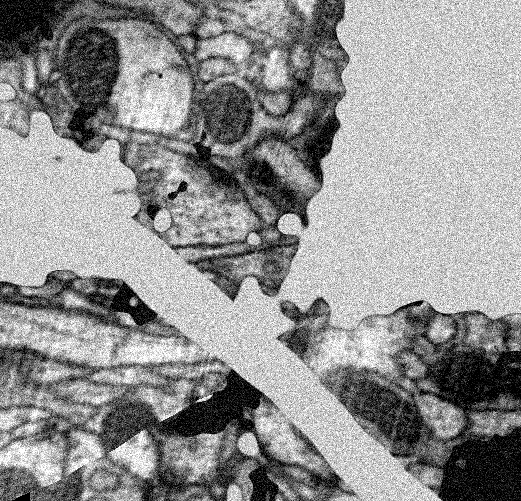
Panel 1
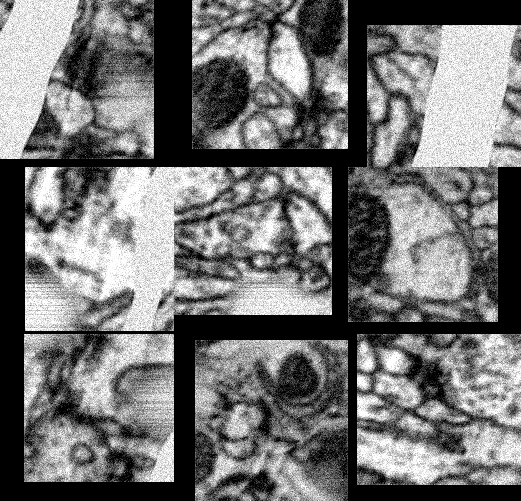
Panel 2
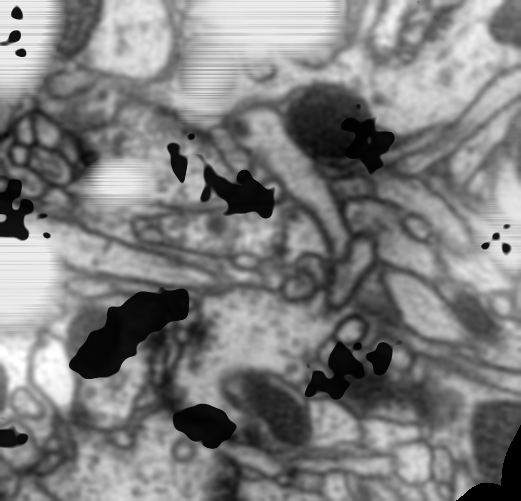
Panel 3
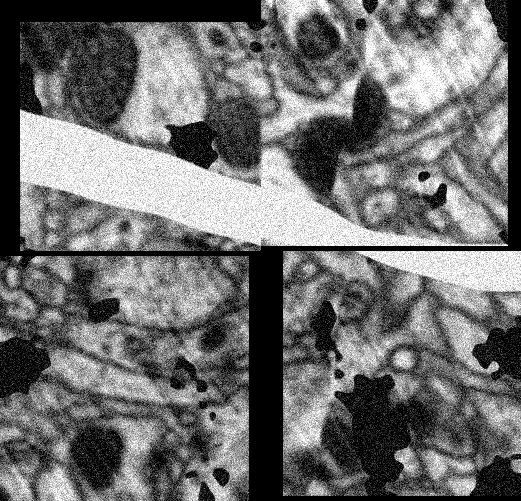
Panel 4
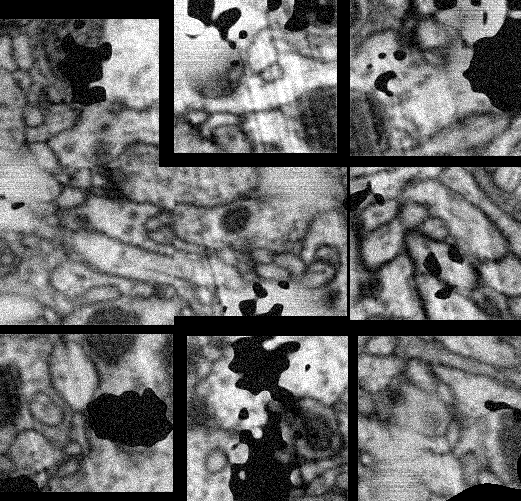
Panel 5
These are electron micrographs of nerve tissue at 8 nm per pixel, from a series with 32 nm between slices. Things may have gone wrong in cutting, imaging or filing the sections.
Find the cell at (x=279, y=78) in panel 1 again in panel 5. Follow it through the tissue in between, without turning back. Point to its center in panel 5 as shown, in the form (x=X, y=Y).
(x=262, y=53)

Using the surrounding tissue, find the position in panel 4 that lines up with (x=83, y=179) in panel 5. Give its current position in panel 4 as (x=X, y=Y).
(x=60, y=296)

